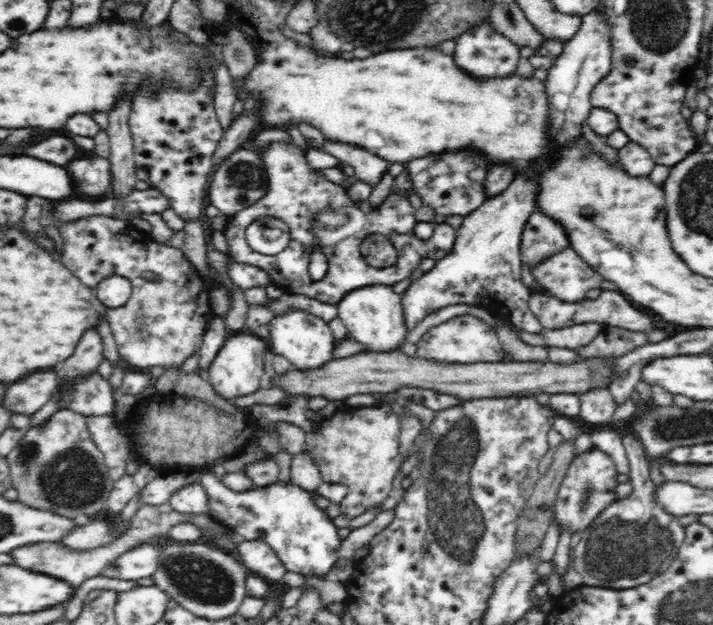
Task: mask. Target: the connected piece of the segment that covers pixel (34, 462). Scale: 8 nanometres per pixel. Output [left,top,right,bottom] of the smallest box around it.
[7,408,114,521]

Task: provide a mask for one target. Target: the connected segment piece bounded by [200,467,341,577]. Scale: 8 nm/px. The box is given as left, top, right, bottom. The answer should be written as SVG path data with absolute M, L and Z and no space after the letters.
M207 467L200 474L200 484L206 491L210 515L215 521L238 533L243 540L263 540L290 572L326 577L338 560L341 540L338 526L327 516L326 510L314 503L316 492L300 488L291 481L288 484L277 481L250 490L234 490L219 479Z

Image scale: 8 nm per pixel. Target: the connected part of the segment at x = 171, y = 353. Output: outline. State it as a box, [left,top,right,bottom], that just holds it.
[58,215,215,372]

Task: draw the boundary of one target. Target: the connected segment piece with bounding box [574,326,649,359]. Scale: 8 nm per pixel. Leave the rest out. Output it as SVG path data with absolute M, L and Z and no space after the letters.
M604 326L588 346L582 346L574 351L584 359L594 356L621 357L648 343L648 333L634 332L616 326Z

